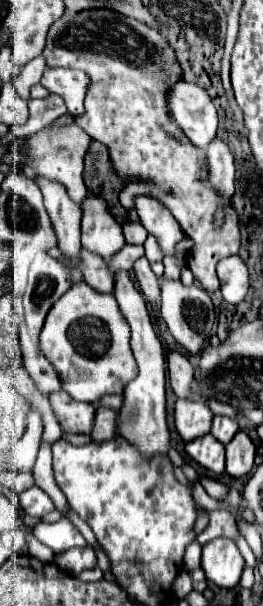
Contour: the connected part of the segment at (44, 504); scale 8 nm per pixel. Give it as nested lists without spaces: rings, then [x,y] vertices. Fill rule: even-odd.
[[[31,487],[27,491],[23,491],[19,495],[19,501],[21,501],[21,507],[25,511],[25,515],[33,517],[33,519],[41,519],[43,515],[55,511],[55,505],[53,501],[49,499],[49,495],[45,491],[41,491],[39,487]]]

